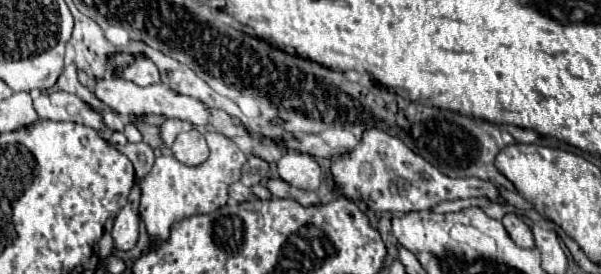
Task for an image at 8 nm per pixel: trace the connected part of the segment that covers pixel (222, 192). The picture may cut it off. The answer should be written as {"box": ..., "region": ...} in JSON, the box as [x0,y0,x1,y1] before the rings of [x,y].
{"box":[139,133,247,243],"region":[[[205,133],[205,137],[211,149],[205,163],[189,167],[171,155],[161,155],[155,159],[153,169],[139,181],[139,187],[141,187],[139,215],[147,227],[147,235],[151,243],[167,241],[173,223],[187,219],[191,215],[213,213],[215,209],[223,207],[229,199],[229,185],[241,179],[241,169],[247,157],[235,145],[235,141],[221,133]]]}

